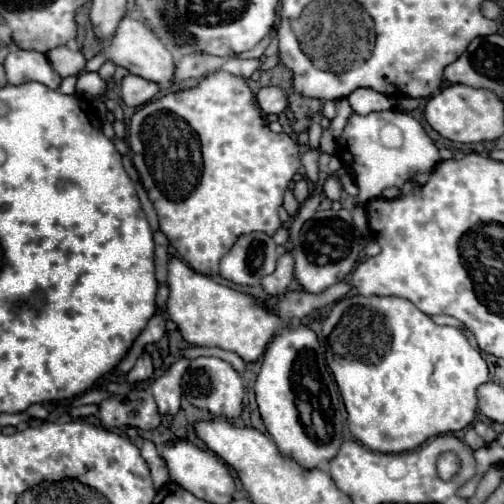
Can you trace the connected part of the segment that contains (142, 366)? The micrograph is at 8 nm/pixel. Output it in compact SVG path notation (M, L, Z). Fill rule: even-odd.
M144 351L144 353L138 357L138 361L136 361L136 365L132 367L132 371L126 375L126 381L130 381L130 383L134 383L134 381L146 381L146 379L152 377L152 371L154 371L152 359L150 359L150 355Z

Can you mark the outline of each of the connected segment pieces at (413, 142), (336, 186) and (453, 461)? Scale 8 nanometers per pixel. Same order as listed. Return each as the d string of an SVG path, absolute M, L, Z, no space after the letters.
M388 109L370 115L352 113L342 135L338 137L336 151L342 165L354 175L354 181L360 189L358 201L362 205L378 197L388 187L402 189L402 185L412 179L414 173L432 171L440 163L438 147L428 137L424 127L400 109Z
M328 175L328 177L324 179L322 189L324 189L324 195L326 195L330 201L340 199L340 189L342 189L342 185L340 185L340 179L338 179L338 177Z
M444 453L438 461L438 473L442 479L450 479L458 471L458 459L454 453Z

